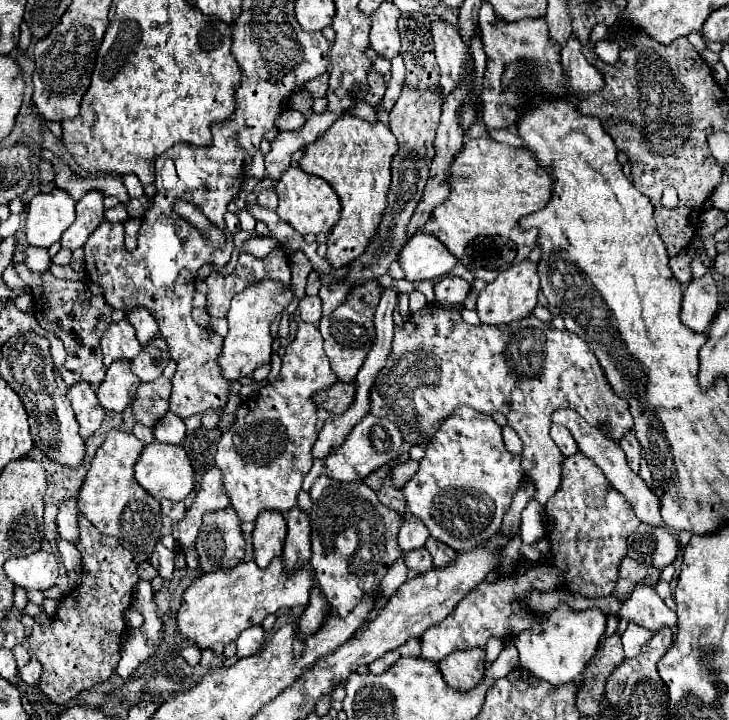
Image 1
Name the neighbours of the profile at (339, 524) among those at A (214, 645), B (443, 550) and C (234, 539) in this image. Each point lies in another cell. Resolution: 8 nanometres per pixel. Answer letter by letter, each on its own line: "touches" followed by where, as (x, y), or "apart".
A: touches (312, 572)
B: touches (430, 555)
C: apart

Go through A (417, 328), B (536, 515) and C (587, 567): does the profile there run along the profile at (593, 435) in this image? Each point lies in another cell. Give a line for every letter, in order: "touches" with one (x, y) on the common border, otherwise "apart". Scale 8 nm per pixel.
A: touches (575, 412)
B: apart
C: touches (612, 484)

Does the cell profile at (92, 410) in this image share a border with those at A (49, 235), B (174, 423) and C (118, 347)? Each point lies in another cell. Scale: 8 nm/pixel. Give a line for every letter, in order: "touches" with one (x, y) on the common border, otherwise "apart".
A: apart
B: apart
C: apart

